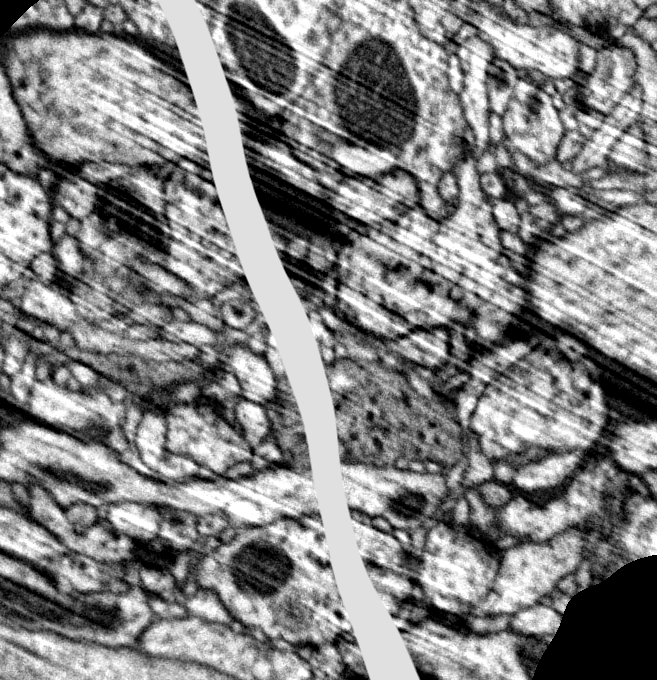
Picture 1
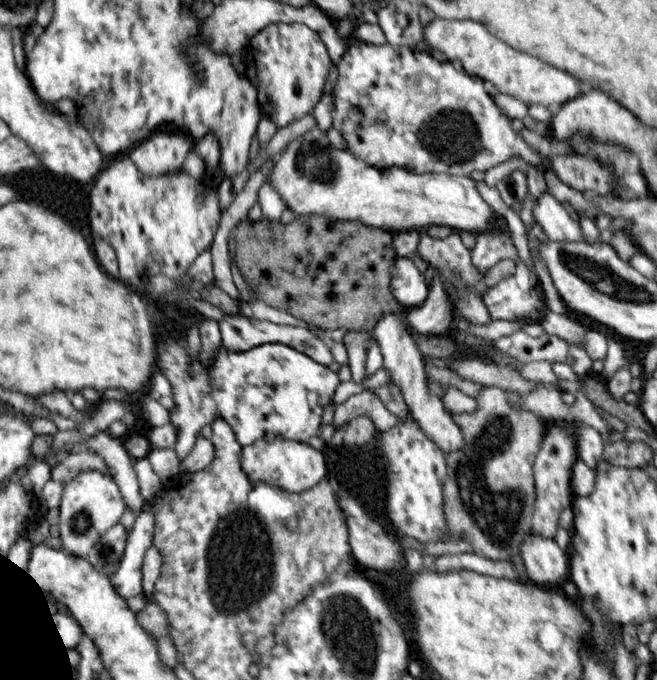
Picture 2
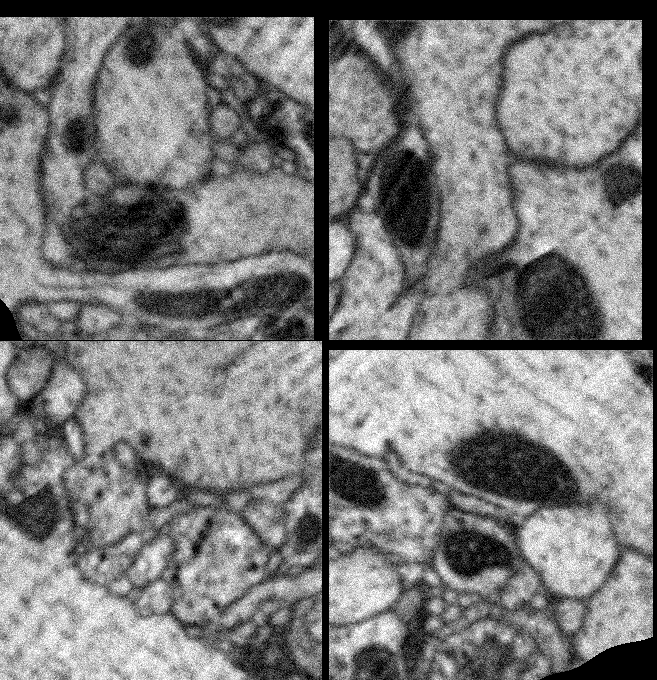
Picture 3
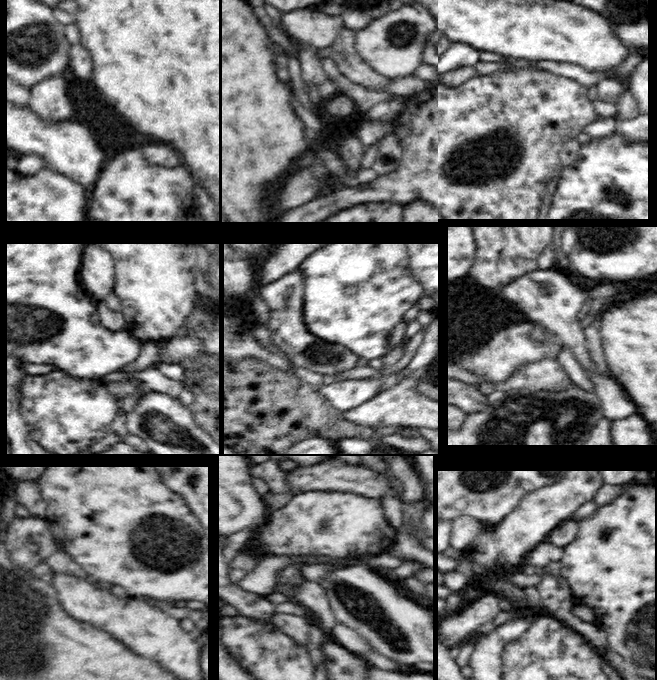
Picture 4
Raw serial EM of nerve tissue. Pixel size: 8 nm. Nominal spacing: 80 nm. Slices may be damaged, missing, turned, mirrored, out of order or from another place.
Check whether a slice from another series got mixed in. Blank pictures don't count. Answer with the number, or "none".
3

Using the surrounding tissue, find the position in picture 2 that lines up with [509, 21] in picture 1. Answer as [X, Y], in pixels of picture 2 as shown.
[78, 608]

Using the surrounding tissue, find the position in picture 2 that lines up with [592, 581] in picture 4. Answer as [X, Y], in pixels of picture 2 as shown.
[643, 498]

